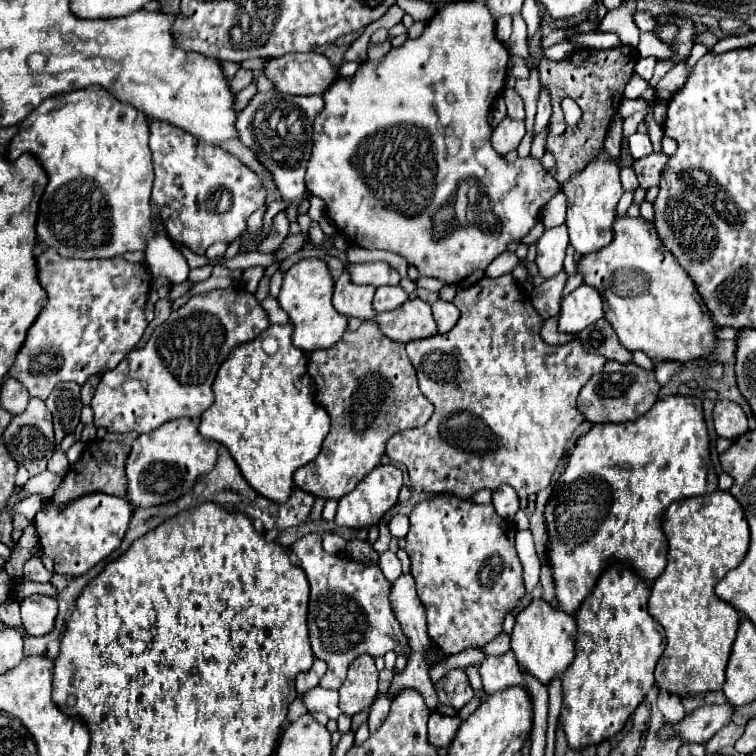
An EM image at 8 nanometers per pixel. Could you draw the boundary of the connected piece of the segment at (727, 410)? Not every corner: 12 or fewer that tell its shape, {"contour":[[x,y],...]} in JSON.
{"contour":[[719,400],[713,410],[719,436],[735,440],[749,430],[737,402]]}

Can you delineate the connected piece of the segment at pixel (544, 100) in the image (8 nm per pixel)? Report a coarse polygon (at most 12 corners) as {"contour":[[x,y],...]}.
{"contour":[[541,88],[535,116],[535,132],[551,118],[551,98]]}

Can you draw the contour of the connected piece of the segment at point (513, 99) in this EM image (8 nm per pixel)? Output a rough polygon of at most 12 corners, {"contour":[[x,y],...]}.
{"contour":[[507,88],[503,100],[507,116],[525,118],[523,100],[515,90]]}

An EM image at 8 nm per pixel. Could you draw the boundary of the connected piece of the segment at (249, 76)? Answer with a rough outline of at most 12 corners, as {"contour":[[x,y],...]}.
{"contour":[[241,68],[231,78],[231,90],[241,92],[253,82],[253,72]]}

